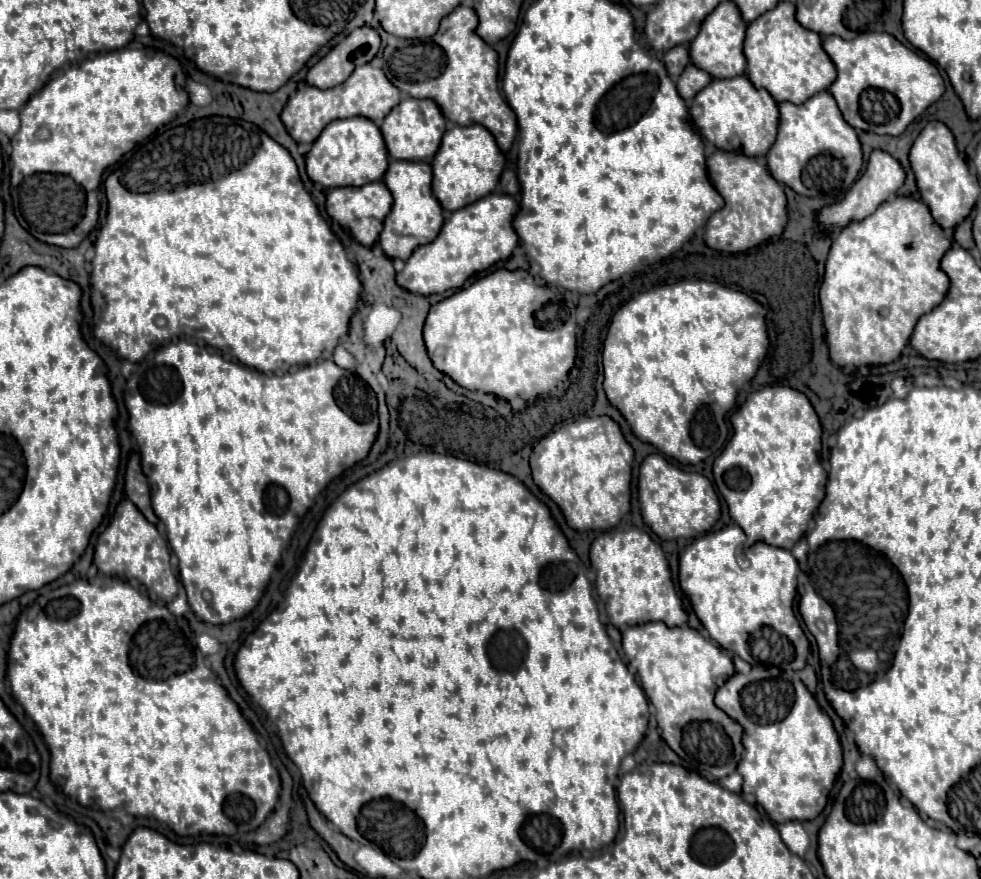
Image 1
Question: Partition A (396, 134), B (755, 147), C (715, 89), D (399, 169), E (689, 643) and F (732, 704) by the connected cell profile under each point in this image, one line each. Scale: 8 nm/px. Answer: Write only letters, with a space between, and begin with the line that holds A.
A
B C
D
E
F

